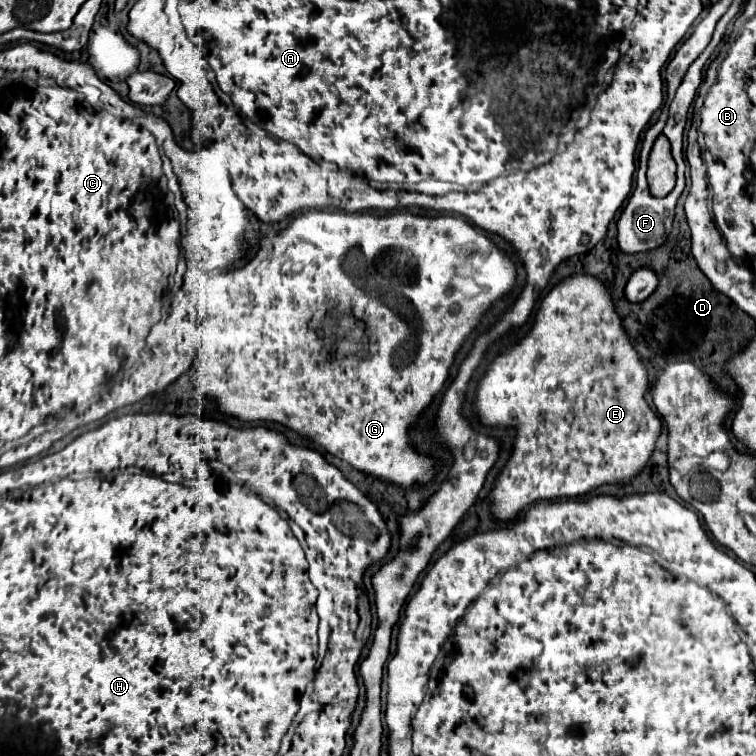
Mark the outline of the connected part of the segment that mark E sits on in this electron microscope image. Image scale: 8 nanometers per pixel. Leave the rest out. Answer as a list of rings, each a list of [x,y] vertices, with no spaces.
[[[590,275],[564,279],[544,297],[530,337],[508,344],[488,367],[474,403],[482,425],[516,429],[512,457],[492,491],[494,515],[512,519],[538,499],[576,497],[604,483],[630,483],[646,467],[662,425],[644,399],[648,391],[646,369],[628,341],[604,281]]]

